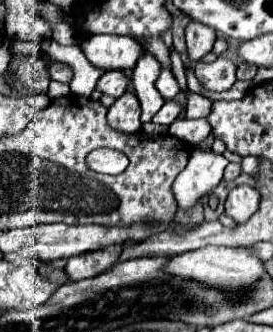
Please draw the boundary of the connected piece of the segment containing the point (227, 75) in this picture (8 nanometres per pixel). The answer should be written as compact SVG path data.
M218 57L214 63L198 61L194 73L198 81L210 91L226 91L236 81L236 65L226 57Z

